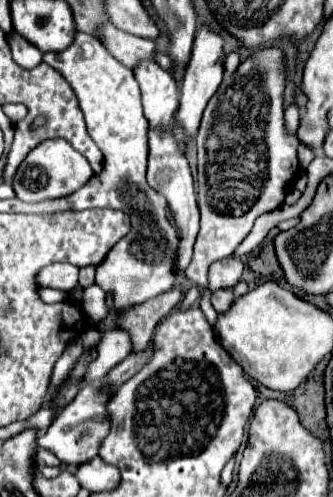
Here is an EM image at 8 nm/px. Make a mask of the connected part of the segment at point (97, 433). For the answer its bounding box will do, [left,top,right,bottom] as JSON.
[38,384,110,466]

